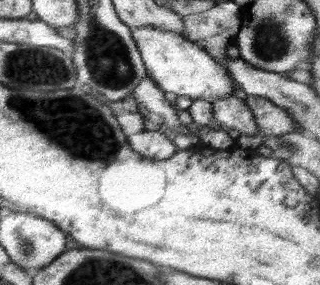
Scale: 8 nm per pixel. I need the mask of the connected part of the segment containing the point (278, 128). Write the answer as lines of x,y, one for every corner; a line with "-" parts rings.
248,95
245,102
249,105
253,113
253,120
257,124
256,136
241,136
237,144
247,152
252,152
262,145
263,139
281,137
289,132
300,132
297,128
297,121
291,117
291,113
275,105
271,100
257,95

